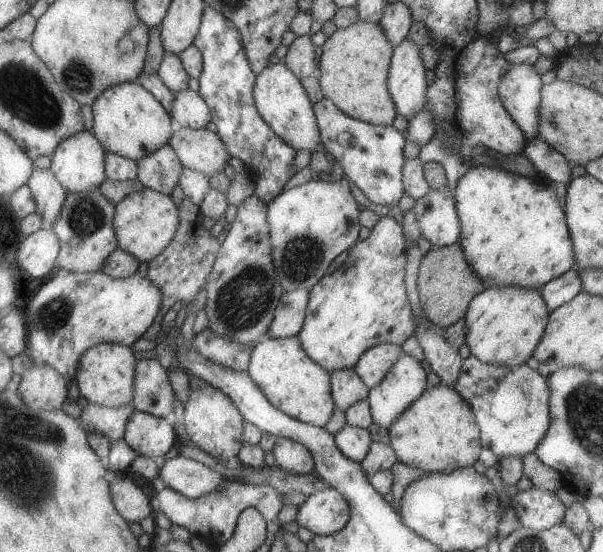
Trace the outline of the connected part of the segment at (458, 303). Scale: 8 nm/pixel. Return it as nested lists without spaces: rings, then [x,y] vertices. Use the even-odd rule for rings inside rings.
[[[458,242],[447,247],[431,248],[420,261],[416,284],[424,317],[429,324],[442,329],[463,319],[470,301],[486,288],[466,262]]]

